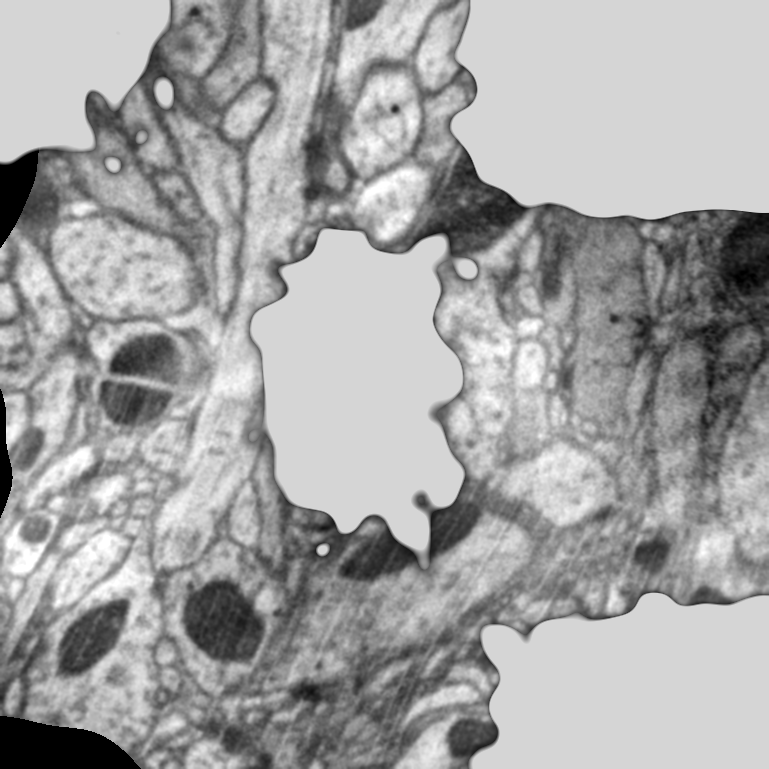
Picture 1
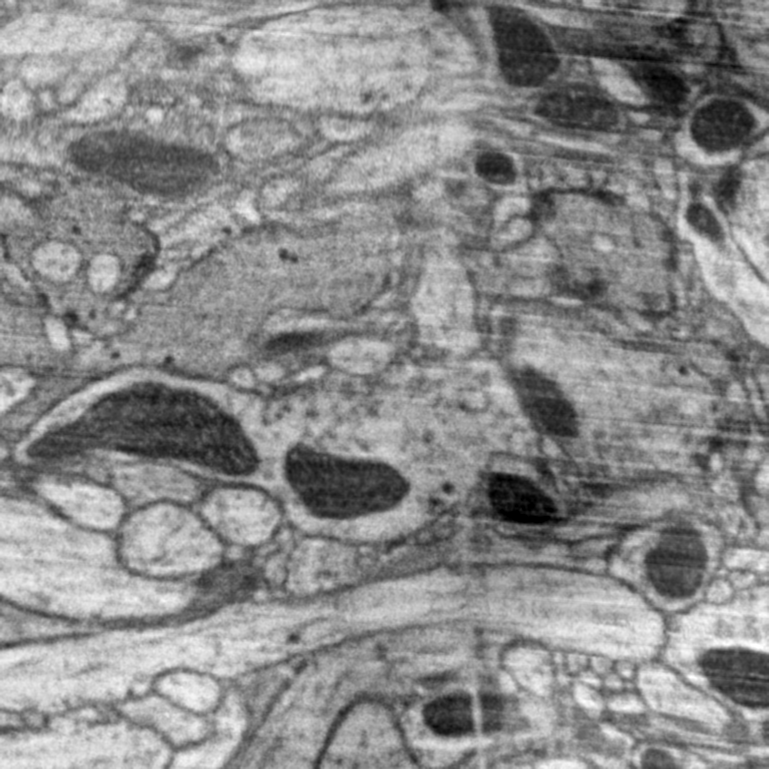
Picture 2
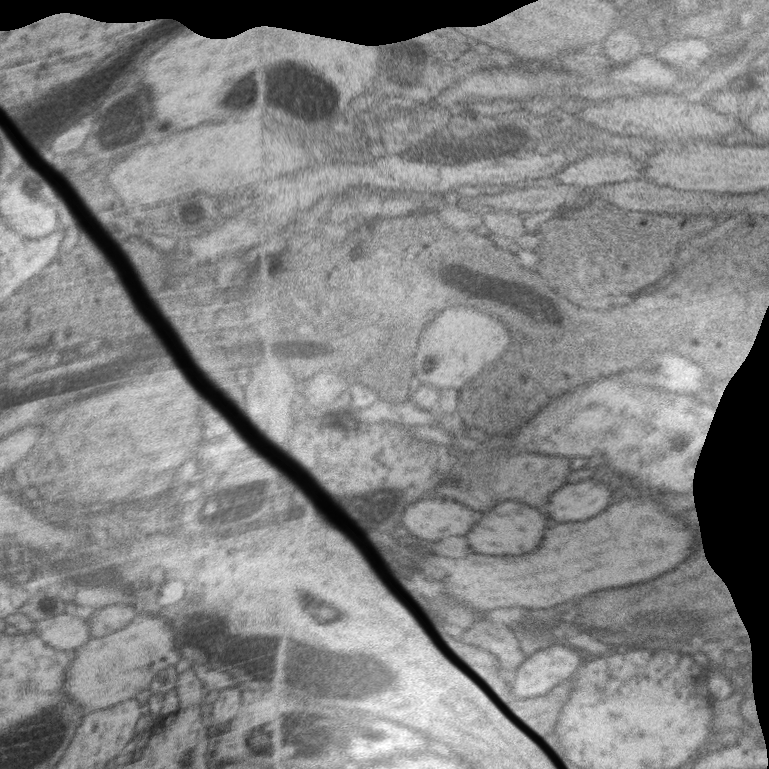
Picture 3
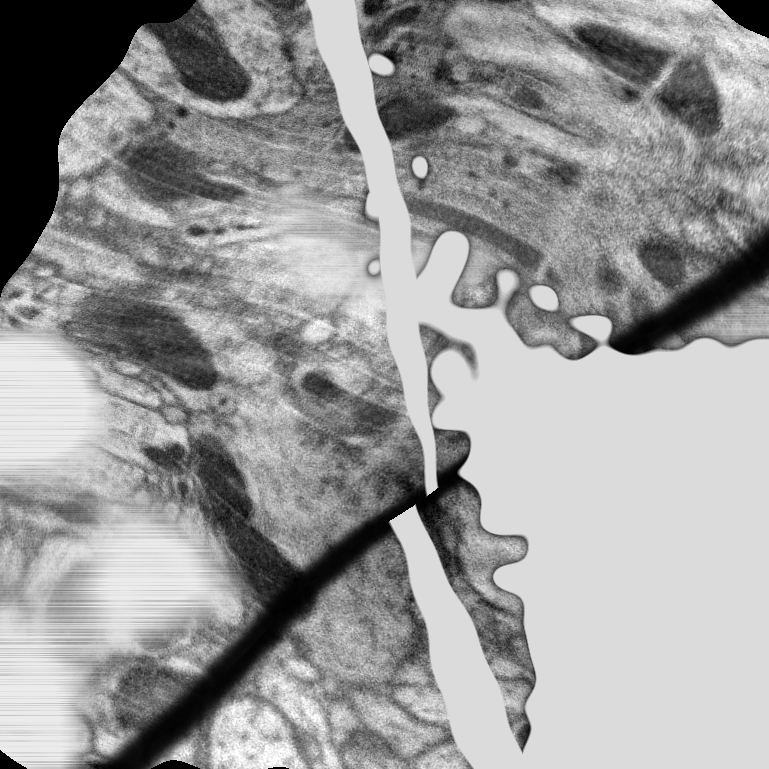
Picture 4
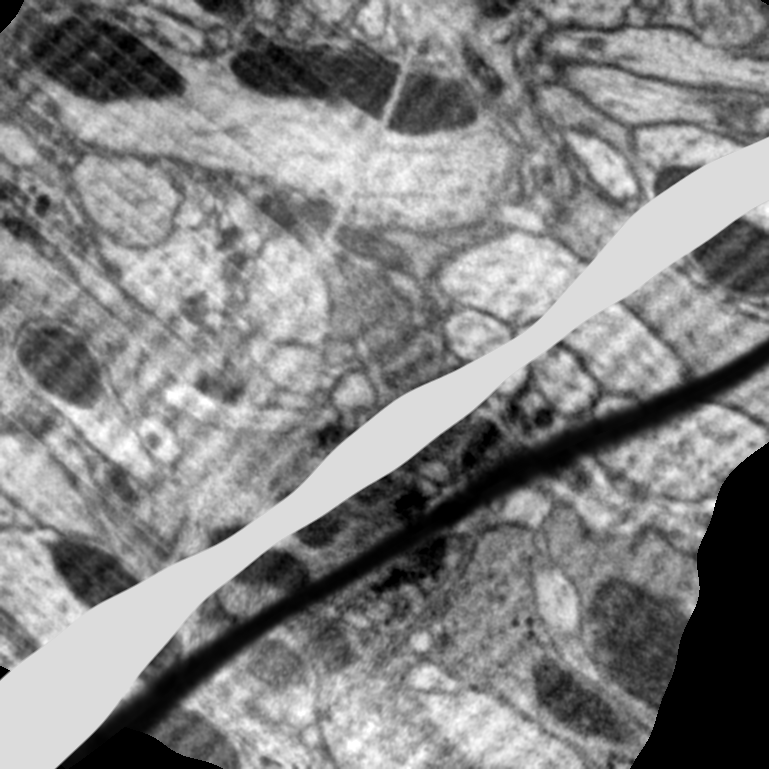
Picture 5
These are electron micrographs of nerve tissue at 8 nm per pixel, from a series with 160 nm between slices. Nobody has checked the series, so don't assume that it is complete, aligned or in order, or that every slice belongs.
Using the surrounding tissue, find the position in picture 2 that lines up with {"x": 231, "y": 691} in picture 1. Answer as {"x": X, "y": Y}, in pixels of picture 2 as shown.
{"x": 729, "y": 523}

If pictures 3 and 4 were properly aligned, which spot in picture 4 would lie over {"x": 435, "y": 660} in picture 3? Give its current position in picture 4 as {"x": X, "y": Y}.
{"x": 352, "y": 631}

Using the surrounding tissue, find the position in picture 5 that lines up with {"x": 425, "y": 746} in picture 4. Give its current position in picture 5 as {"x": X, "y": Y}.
{"x": 650, "y": 153}

